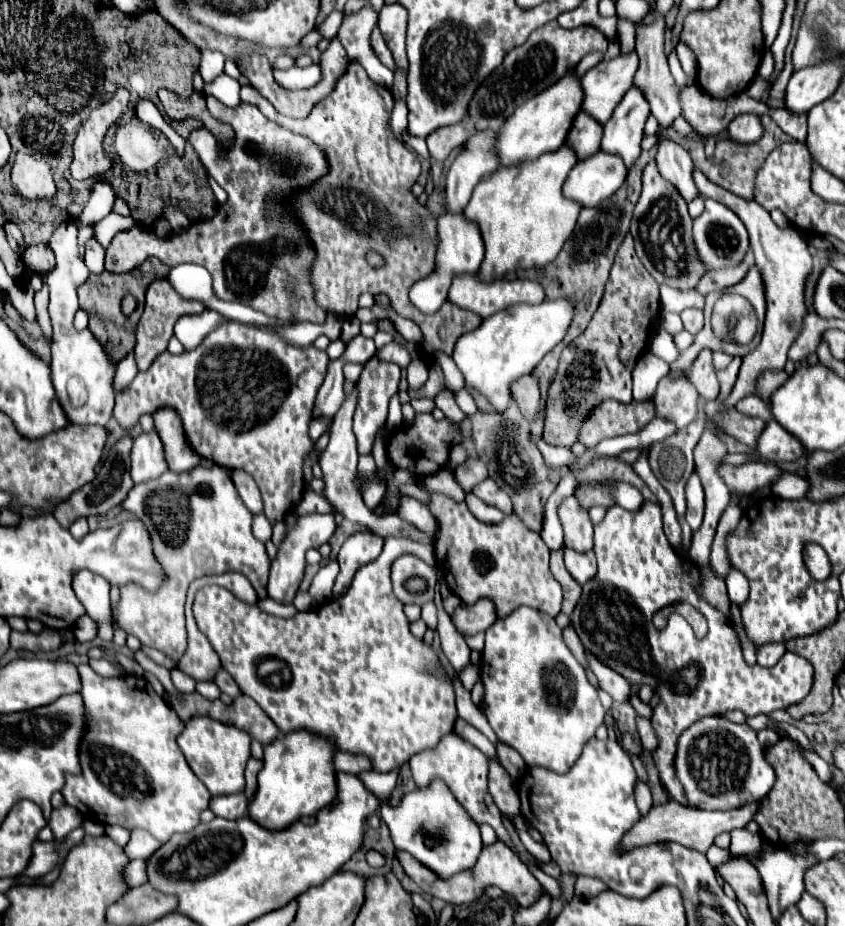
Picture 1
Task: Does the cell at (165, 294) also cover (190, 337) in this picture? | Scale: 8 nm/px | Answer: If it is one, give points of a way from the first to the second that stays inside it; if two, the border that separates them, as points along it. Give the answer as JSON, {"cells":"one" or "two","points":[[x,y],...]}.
{"cells":"two","points":[[173,337],[174,326],[182,316],[200,315],[205,309],[207,309],[207,307]]}

